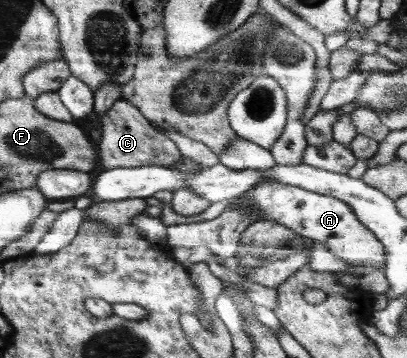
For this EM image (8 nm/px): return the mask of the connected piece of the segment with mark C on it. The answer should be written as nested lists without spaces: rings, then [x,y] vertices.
[[[120,98],[101,117],[102,138],[99,141],[99,167],[104,171],[116,168],[160,166],[175,167],[183,157],[170,137],[153,127],[150,120],[134,104]]]

